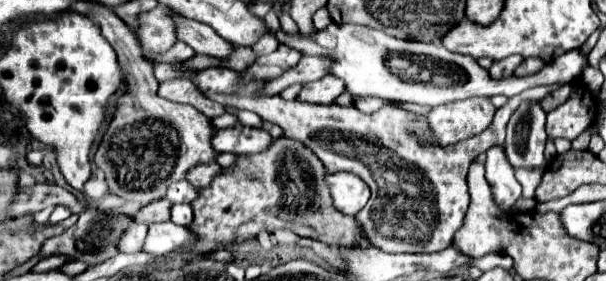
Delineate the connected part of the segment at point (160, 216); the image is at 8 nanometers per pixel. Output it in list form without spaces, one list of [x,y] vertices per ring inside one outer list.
[[[169,199],[151,201],[139,213],[135,213],[135,221],[137,223],[147,223],[147,225],[169,221],[171,219],[171,207],[173,207],[173,203]]]

